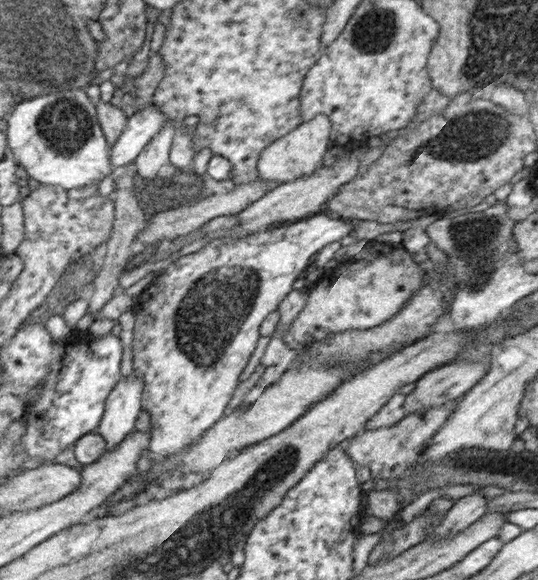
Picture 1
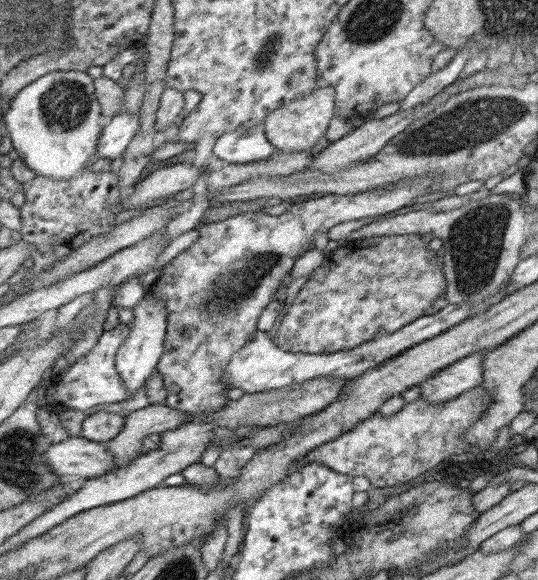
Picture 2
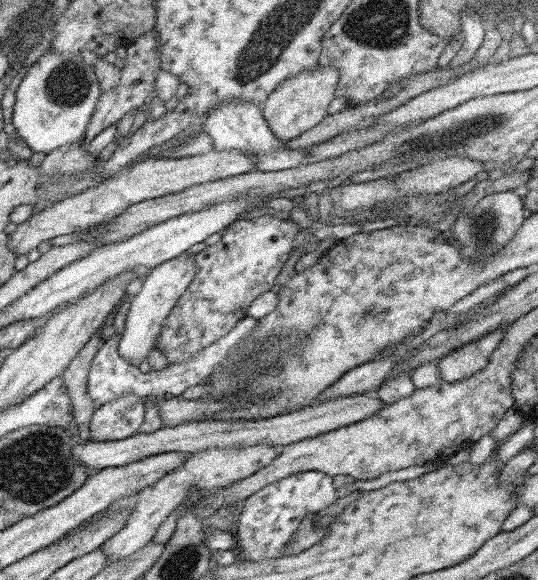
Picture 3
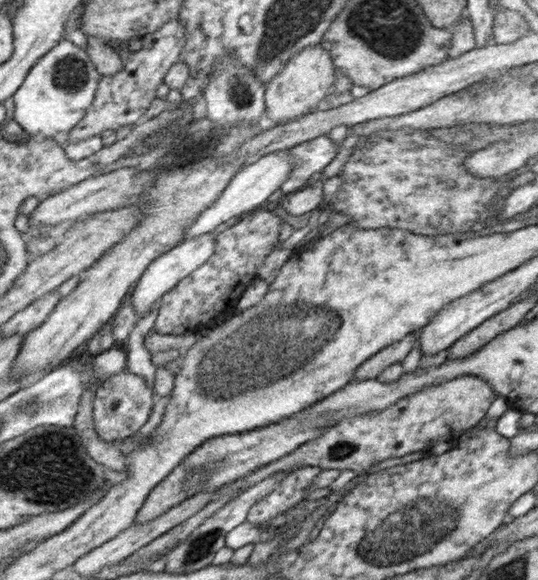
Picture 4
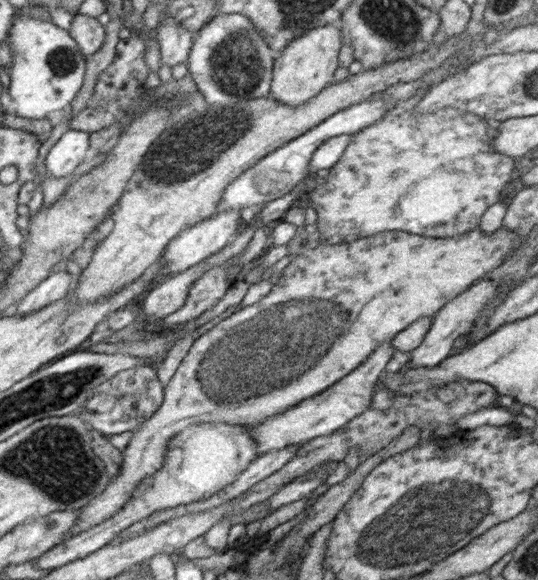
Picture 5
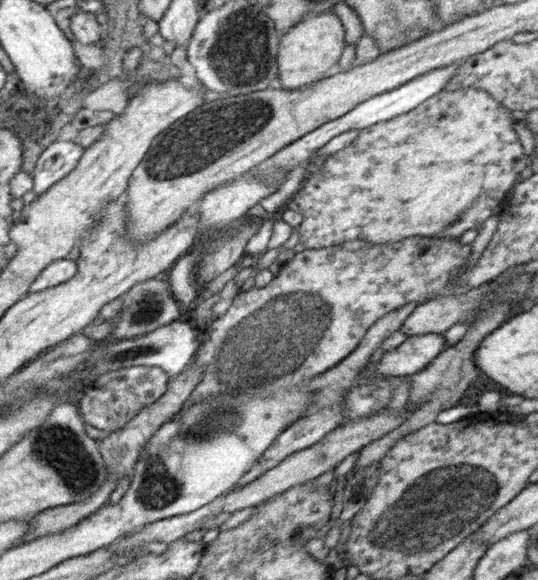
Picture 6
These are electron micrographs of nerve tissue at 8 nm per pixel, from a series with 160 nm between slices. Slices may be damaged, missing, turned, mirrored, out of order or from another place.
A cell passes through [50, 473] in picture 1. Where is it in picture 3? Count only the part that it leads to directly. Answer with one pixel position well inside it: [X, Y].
[302, 423]

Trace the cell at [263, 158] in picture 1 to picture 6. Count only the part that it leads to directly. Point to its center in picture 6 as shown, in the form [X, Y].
[313, 46]

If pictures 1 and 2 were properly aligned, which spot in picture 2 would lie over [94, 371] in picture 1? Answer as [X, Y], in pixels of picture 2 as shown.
[99, 356]

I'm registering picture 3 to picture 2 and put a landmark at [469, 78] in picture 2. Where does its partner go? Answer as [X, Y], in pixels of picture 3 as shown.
[468, 87]

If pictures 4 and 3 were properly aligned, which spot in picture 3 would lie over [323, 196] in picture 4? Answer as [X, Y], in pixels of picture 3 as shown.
[324, 205]

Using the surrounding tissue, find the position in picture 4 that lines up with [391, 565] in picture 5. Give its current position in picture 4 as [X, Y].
[388, 563]

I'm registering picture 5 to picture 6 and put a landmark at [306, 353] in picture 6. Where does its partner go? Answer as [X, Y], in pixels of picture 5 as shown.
[310, 362]

